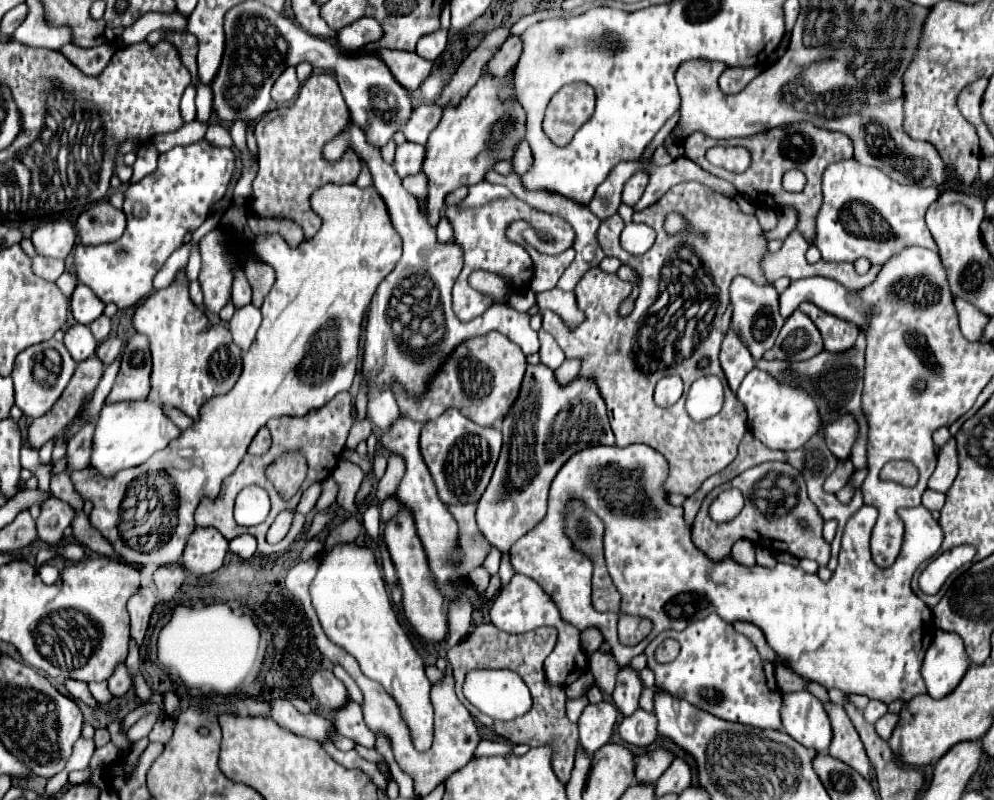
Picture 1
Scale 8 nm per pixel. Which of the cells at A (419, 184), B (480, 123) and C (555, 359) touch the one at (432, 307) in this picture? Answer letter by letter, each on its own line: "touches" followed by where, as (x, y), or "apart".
A: touches (409, 192)
B: touches (425, 217)
C: touches (539, 341)

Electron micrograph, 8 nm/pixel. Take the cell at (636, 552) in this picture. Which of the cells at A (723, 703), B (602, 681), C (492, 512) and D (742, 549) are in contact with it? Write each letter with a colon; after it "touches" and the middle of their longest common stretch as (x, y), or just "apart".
A: touches (686, 625)
B: touches (614, 659)
C: touches (550, 485)
D: touches (740, 562)

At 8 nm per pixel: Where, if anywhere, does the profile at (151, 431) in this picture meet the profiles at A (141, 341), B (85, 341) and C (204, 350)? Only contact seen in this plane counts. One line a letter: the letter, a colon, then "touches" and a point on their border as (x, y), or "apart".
A: touches (128, 400)
B: apart
C: touches (157, 401)

